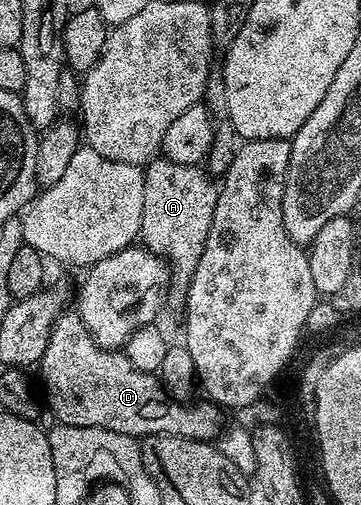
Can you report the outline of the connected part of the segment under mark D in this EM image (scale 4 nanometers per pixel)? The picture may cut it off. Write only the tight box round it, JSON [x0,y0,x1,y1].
[38,310,222,442]

